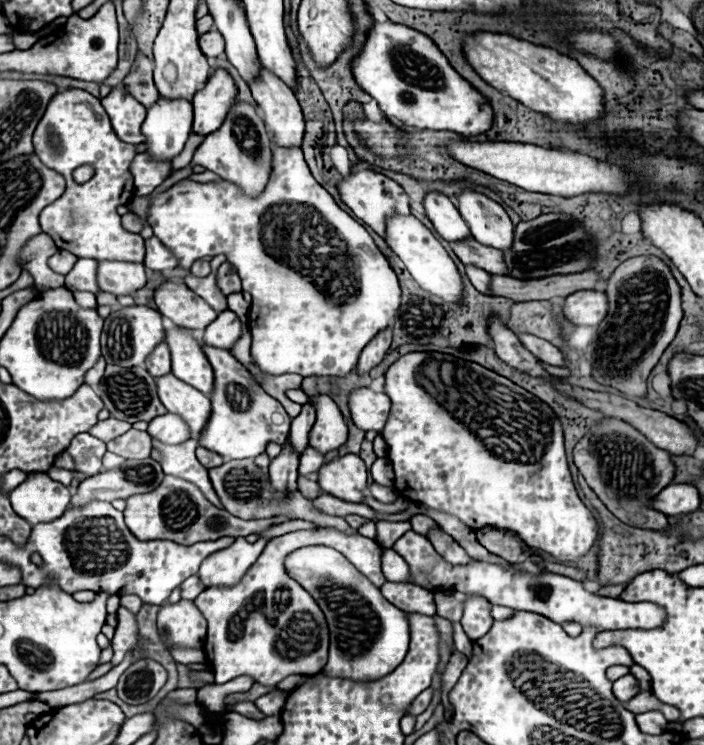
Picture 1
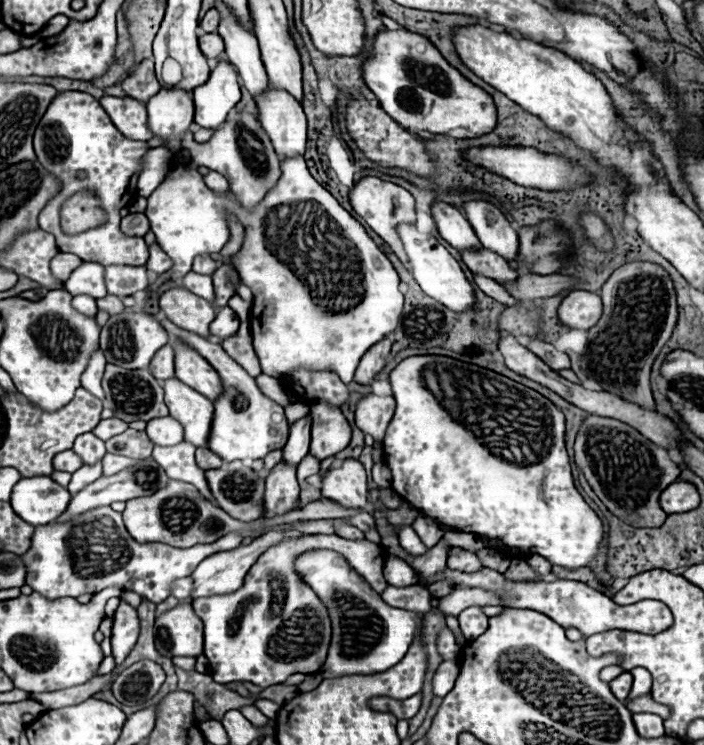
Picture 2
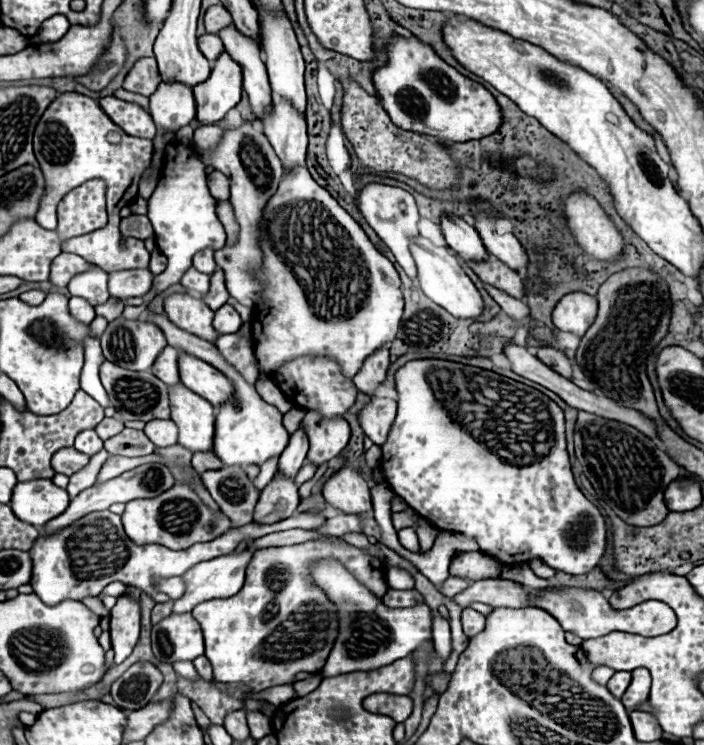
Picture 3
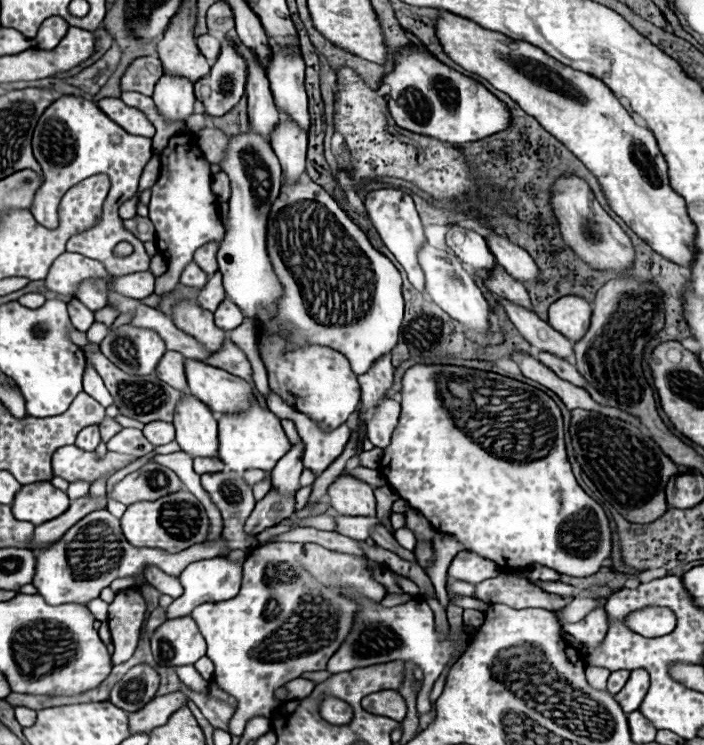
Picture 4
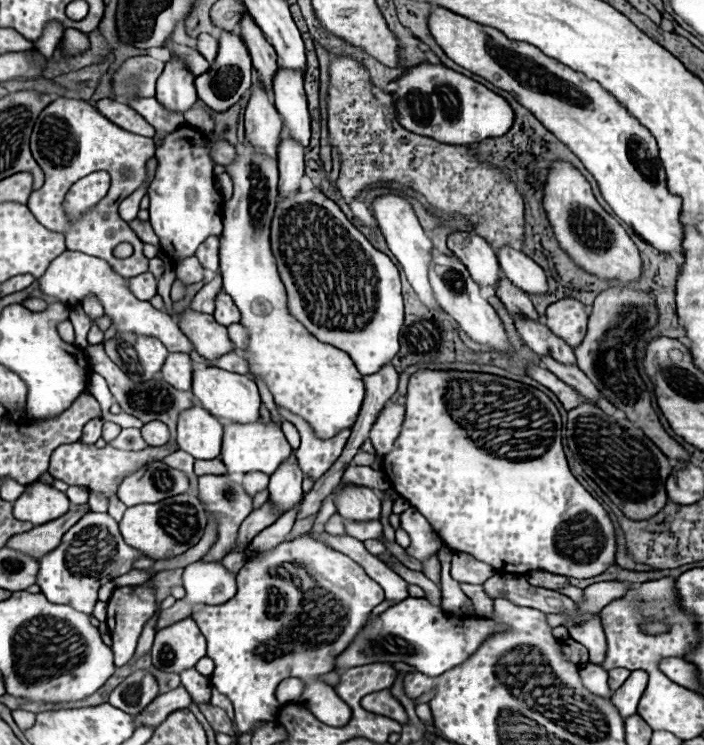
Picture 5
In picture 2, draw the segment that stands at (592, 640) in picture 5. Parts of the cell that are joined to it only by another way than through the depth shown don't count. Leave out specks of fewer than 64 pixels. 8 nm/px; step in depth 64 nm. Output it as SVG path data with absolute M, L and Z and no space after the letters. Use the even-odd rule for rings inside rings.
M446 568L444 572L440 572L438 576L426 580L426 582L434 584L440 580L454 580L454 584L458 588L484 588L488 592L494 592L506 608L528 608L528 610L542 612L564 628L572 628L572 626L578 628L584 636L592 636L592 634L598 634L604 630L658 634L672 624L672 612L666 608L666 604L662 604L658 600L640 600L638 604L632 604L632 606L620 606L620 604L614 604L612 598L604 596L602 592L592 590L586 584L576 582L576 580L558 578L554 582L544 582L544 580L514 582L492 568L480 568L478 572L458 572L458 570Z

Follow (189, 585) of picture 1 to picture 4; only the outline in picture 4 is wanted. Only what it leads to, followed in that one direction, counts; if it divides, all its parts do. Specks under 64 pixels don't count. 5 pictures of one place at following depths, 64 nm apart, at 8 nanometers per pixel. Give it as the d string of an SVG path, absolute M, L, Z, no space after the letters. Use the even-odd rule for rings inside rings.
M146 568L146 582L152 584L162 594L168 594L172 598L180 598L182 596L180 580L174 578L174 576L166 576L164 572L158 572L156 568Z

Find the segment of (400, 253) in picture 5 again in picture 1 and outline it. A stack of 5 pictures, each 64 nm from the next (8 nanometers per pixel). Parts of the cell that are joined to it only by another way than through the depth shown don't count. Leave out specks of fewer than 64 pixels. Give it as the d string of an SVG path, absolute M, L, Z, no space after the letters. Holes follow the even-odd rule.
M360 168L360 170L352 170L346 178L342 178L338 182L338 192L340 192L340 200L354 212L356 218L364 220L376 234L384 236L384 228L386 228L386 216L398 212L398 214L410 214L410 206L408 206L408 196L402 190L402 186L398 186L392 178L378 174L374 170L368 168Z

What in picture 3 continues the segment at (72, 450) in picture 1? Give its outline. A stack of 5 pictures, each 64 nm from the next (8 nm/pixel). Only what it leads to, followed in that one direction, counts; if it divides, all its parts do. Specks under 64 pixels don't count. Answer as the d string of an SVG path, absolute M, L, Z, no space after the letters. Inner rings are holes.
M86 430L86 432L80 432L80 434L76 436L74 448L76 448L78 452L82 452L82 454L94 456L94 454L98 454L98 452L102 450L102 444L104 444L104 442L98 438L98 434L96 434L94 430Z

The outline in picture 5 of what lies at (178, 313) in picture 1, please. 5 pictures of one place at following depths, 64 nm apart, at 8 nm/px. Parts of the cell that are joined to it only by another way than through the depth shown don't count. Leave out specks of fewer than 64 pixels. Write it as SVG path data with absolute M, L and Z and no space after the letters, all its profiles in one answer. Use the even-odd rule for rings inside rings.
M186 308L178 314L178 326L194 342L198 354L206 360L220 358L226 352L234 350L234 344L230 342L226 328L218 326L212 314L202 314L194 312L192 308Z

